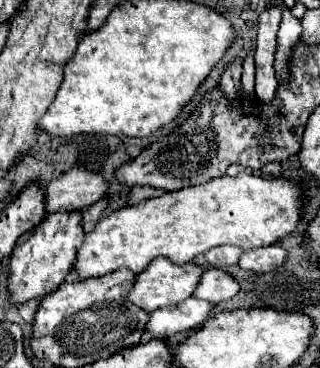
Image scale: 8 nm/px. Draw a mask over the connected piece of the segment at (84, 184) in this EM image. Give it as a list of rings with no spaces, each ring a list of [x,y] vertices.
[[[73,166],[59,178],[53,178],[47,188],[47,212],[67,212],[87,208],[107,196],[109,182],[101,172]]]

